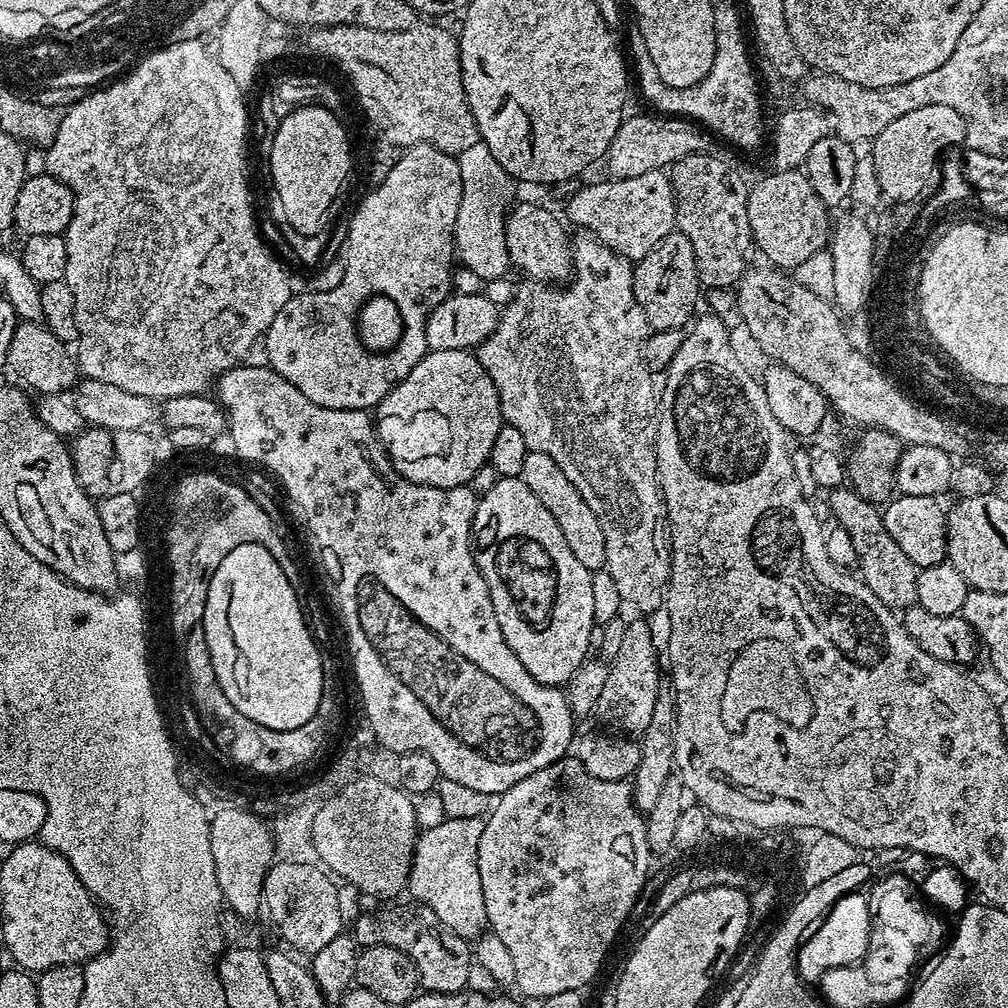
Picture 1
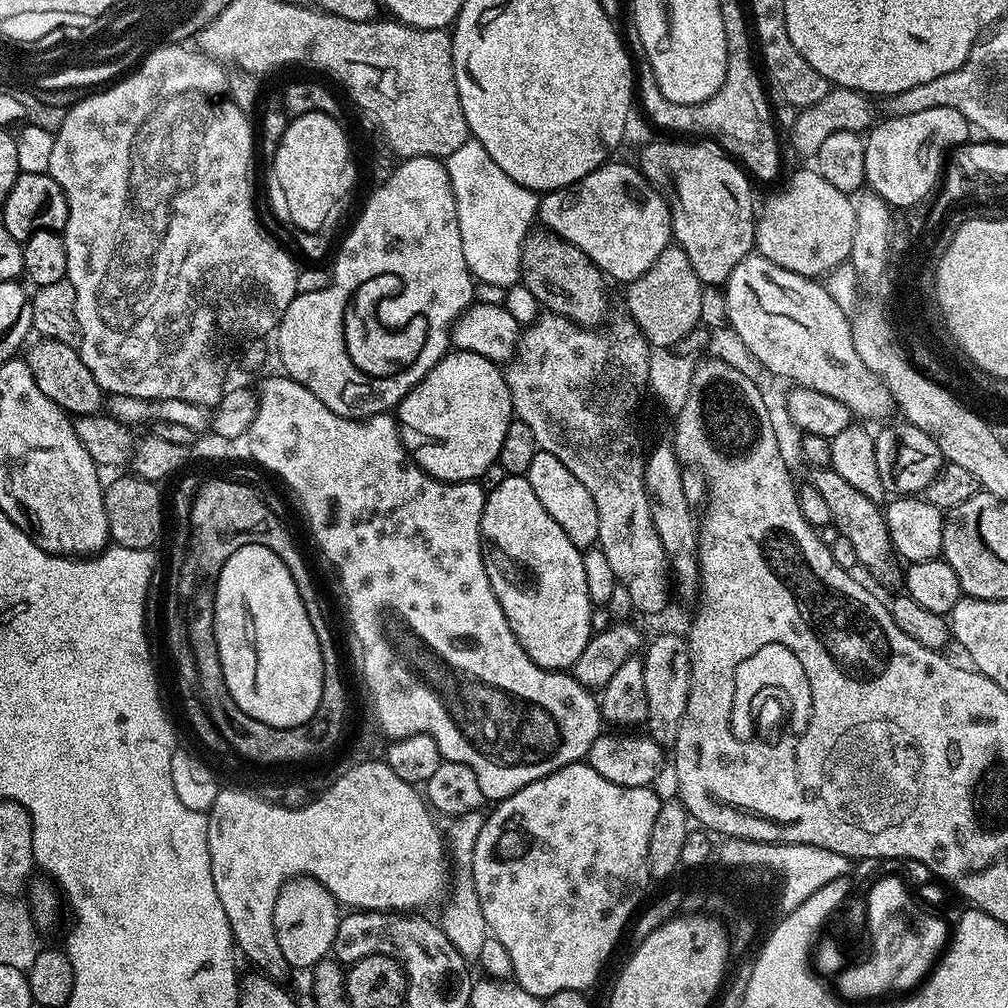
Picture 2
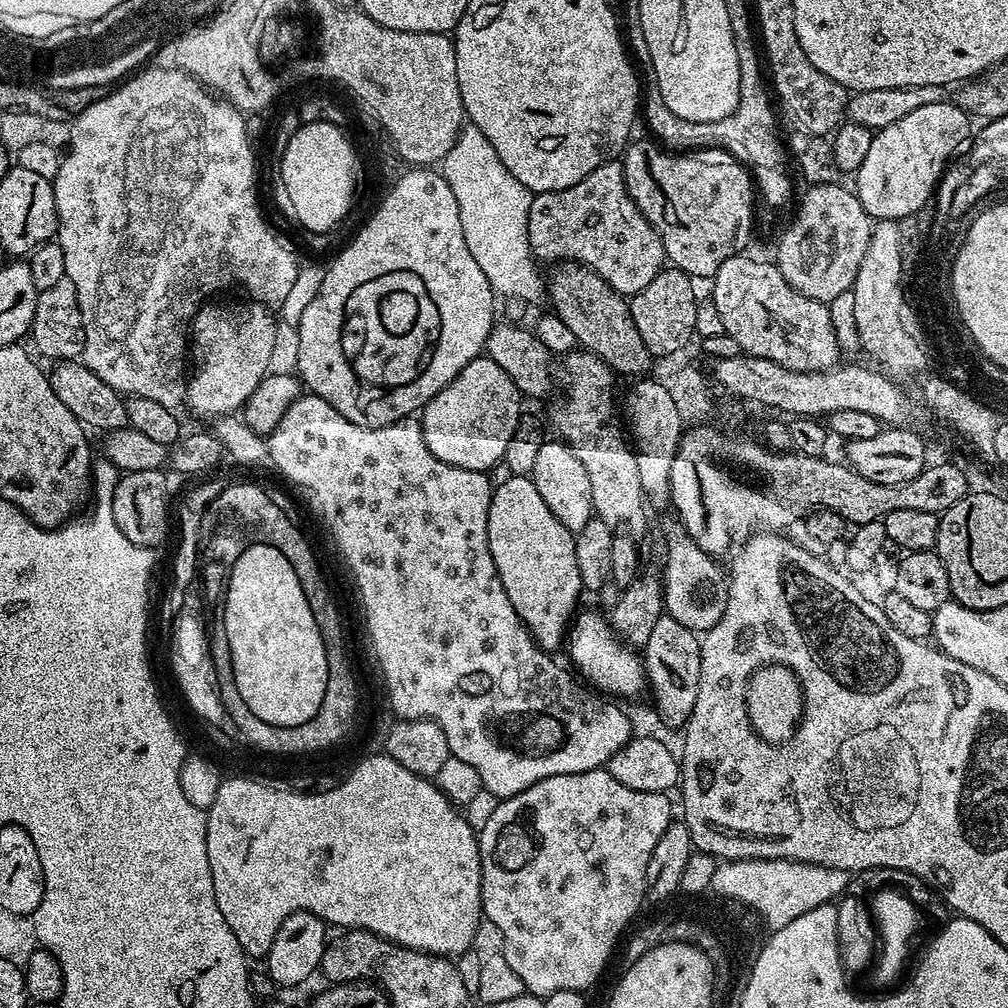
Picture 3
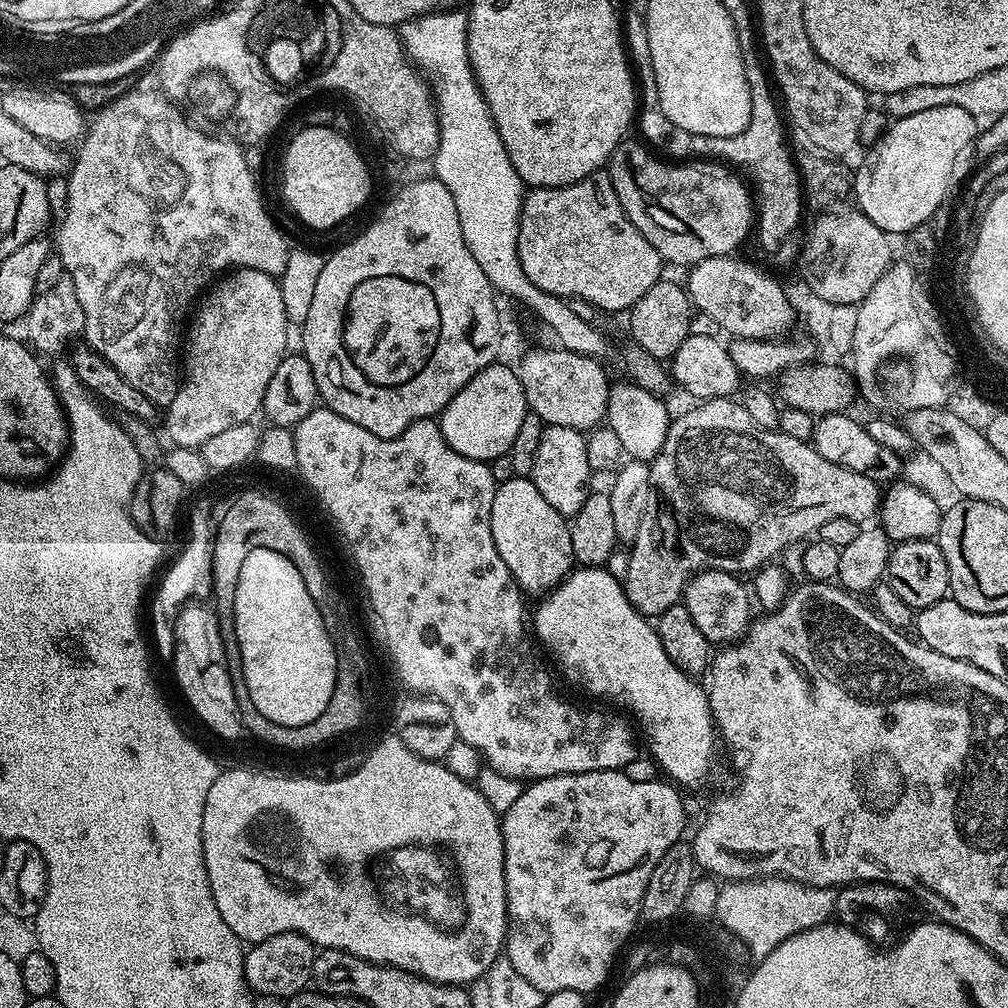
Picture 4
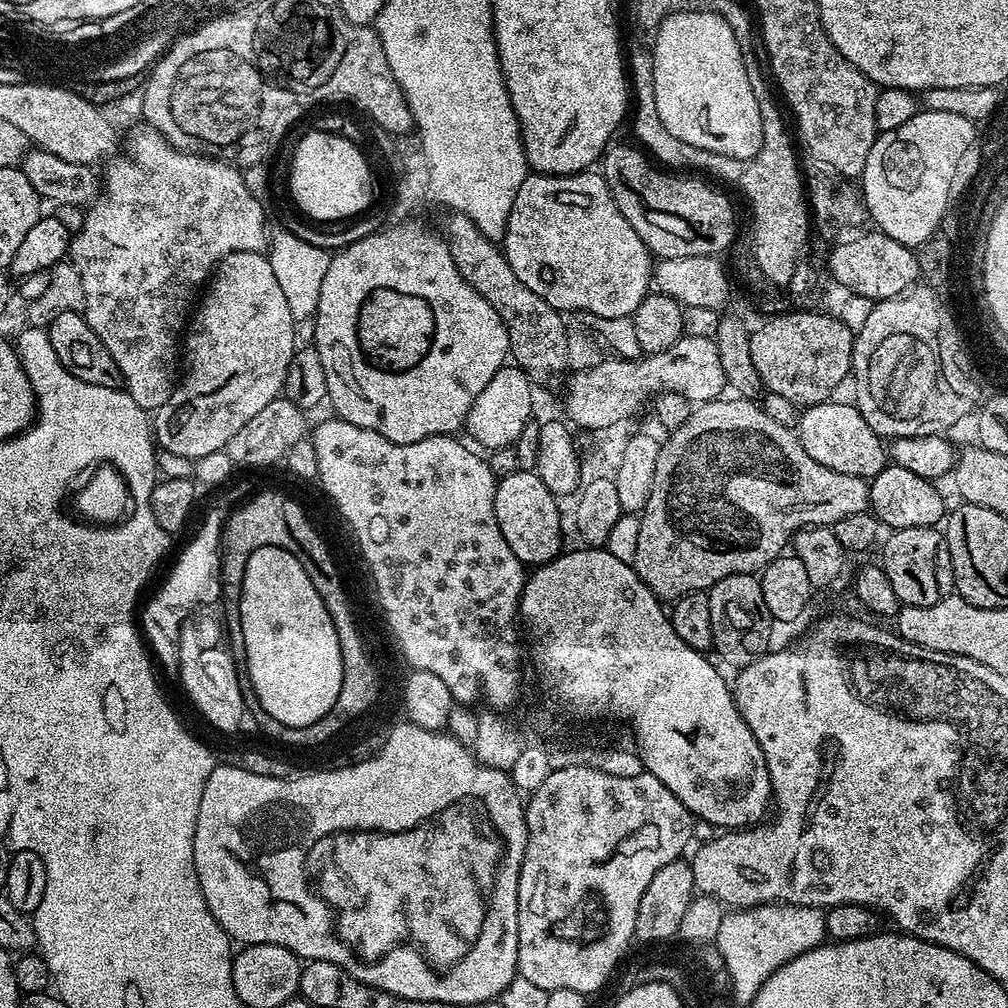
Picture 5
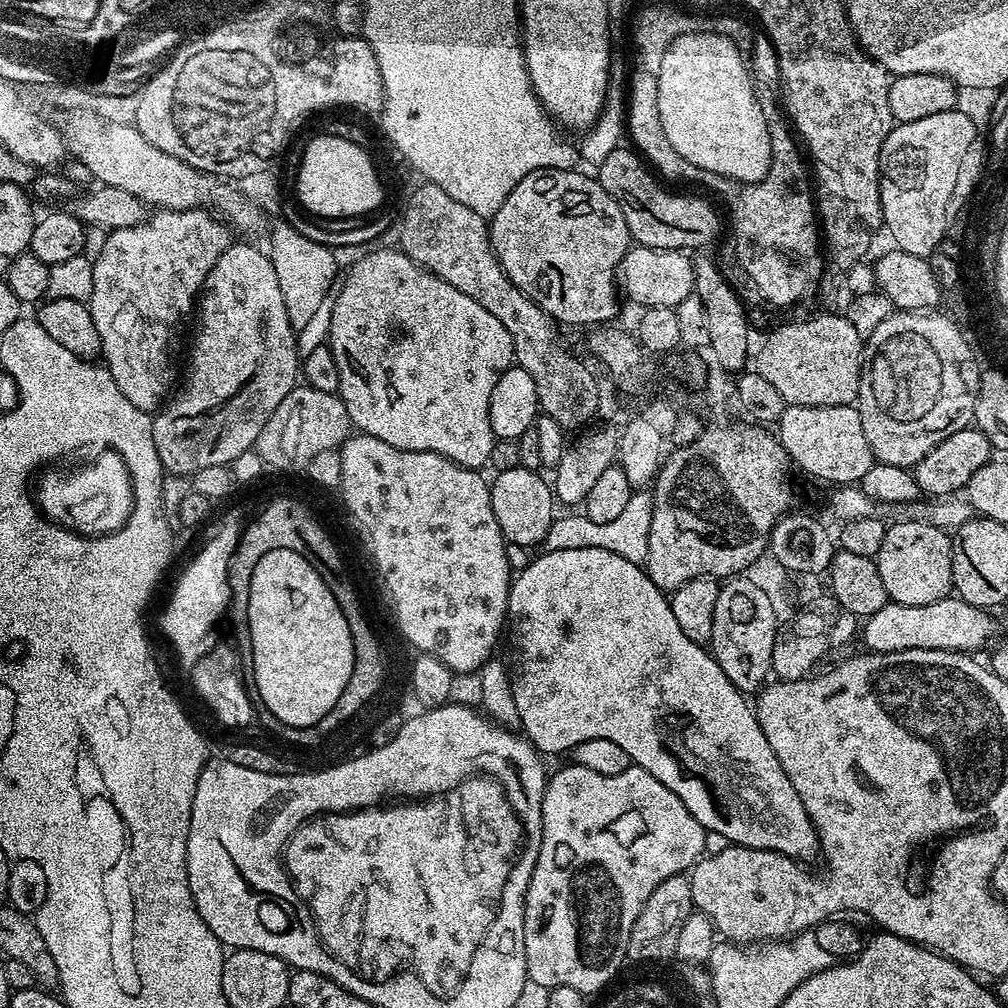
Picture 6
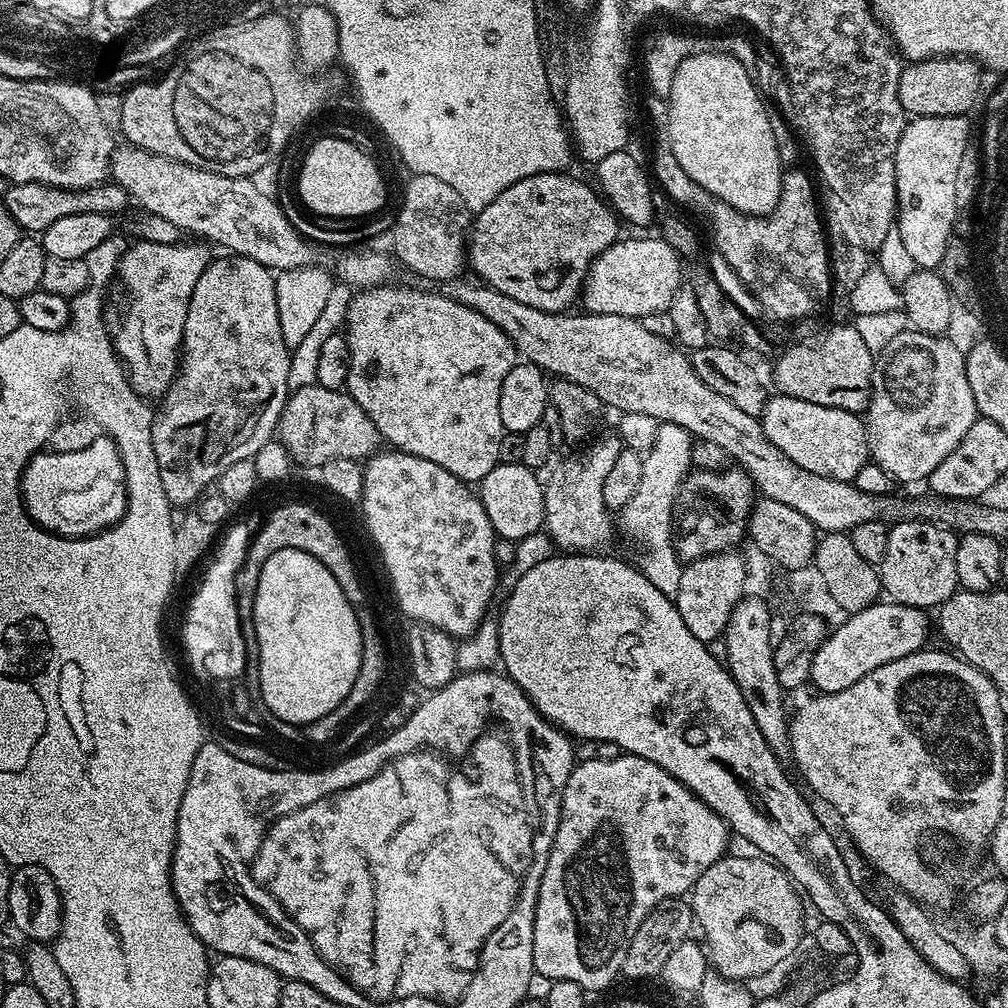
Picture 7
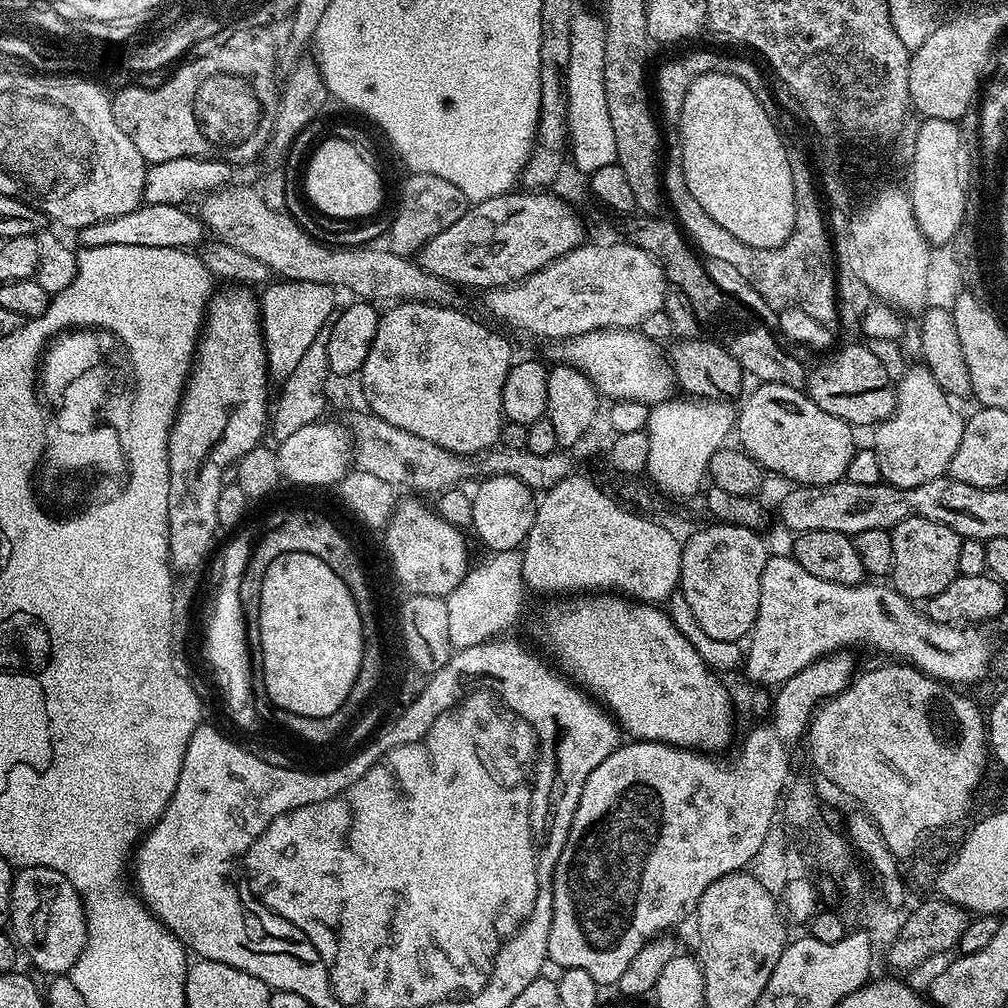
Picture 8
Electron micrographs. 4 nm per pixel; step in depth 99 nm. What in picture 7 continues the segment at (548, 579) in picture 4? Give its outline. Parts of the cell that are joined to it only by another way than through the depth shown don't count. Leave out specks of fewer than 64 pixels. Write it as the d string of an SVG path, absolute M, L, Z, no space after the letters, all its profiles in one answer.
M499 463L494 466L494 470L490 470L490 474L486 474L484 480L479 481L478 495L480 501L490 518L492 529L501 541L509 540L509 542L515 542L544 528L544 484L541 477L539 480L536 476L539 475L524 464Z

